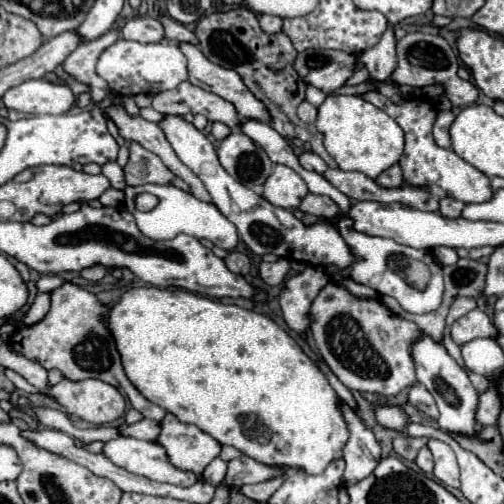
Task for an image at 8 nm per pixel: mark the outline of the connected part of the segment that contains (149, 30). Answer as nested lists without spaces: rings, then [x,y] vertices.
[[[133,17],[121,27],[121,37],[139,43],[157,43],[165,39],[165,31],[157,19]]]

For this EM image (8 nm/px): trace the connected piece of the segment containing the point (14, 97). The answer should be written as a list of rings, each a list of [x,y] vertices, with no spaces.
[[[45,79],[25,81],[9,89],[1,99],[7,109],[31,115],[61,115],[75,105],[75,95],[67,85],[55,85]]]

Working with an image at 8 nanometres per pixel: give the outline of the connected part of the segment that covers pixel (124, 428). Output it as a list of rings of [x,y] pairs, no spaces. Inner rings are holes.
[[[143,419],[135,425],[127,425],[127,423],[121,425],[121,435],[129,435],[129,437],[135,437],[135,439],[155,441],[159,433],[161,433],[161,425],[157,421],[151,421],[151,419]]]

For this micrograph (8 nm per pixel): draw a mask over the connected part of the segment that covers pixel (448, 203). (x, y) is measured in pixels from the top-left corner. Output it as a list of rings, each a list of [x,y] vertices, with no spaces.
[[[445,197],[439,201],[441,203],[441,209],[439,213],[445,215],[445,217],[461,217],[461,211],[465,207],[465,203],[457,201],[457,199],[451,199],[451,197]]]

